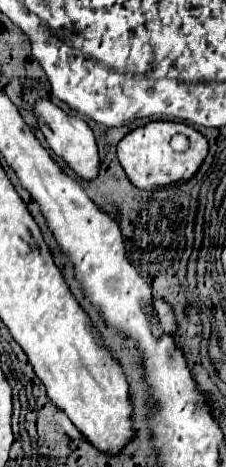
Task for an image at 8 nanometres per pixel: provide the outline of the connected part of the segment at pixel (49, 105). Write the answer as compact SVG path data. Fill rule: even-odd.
M40 99L34 107L34 115L38 119L38 127L44 133L50 149L82 179L82 181L94 181L100 171L100 155L96 147L96 139L92 129L74 115L64 113L60 107L56 107L50 99Z

